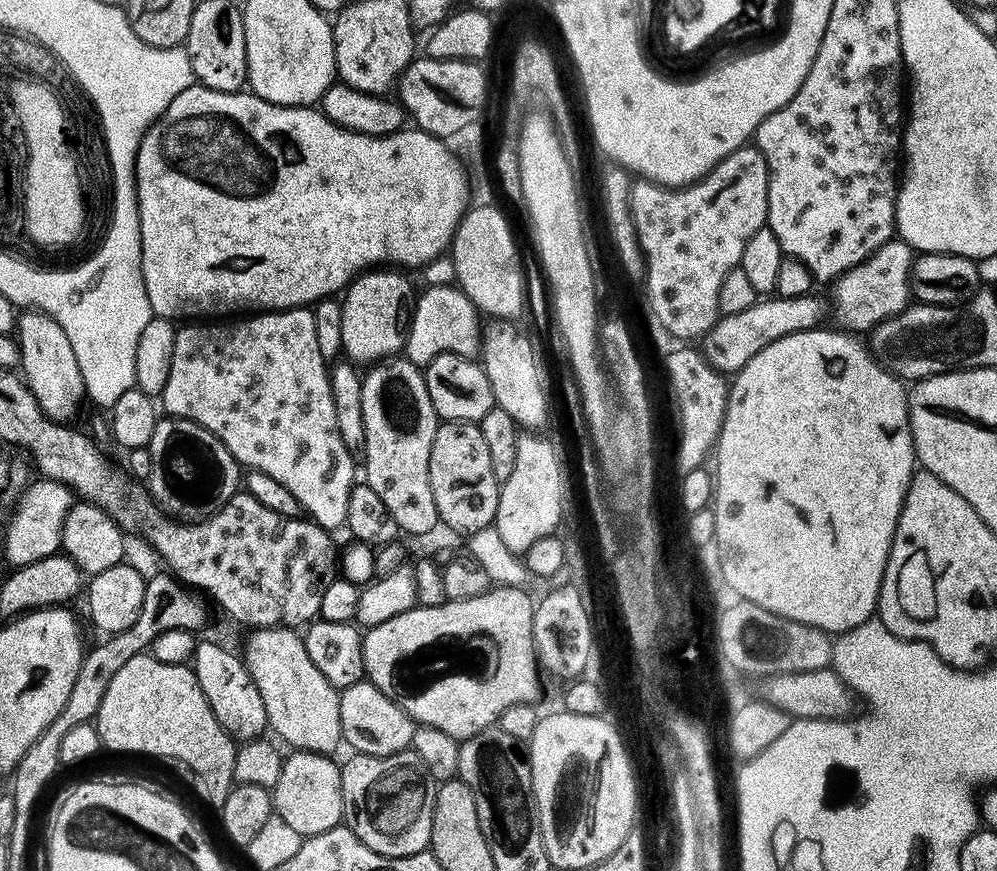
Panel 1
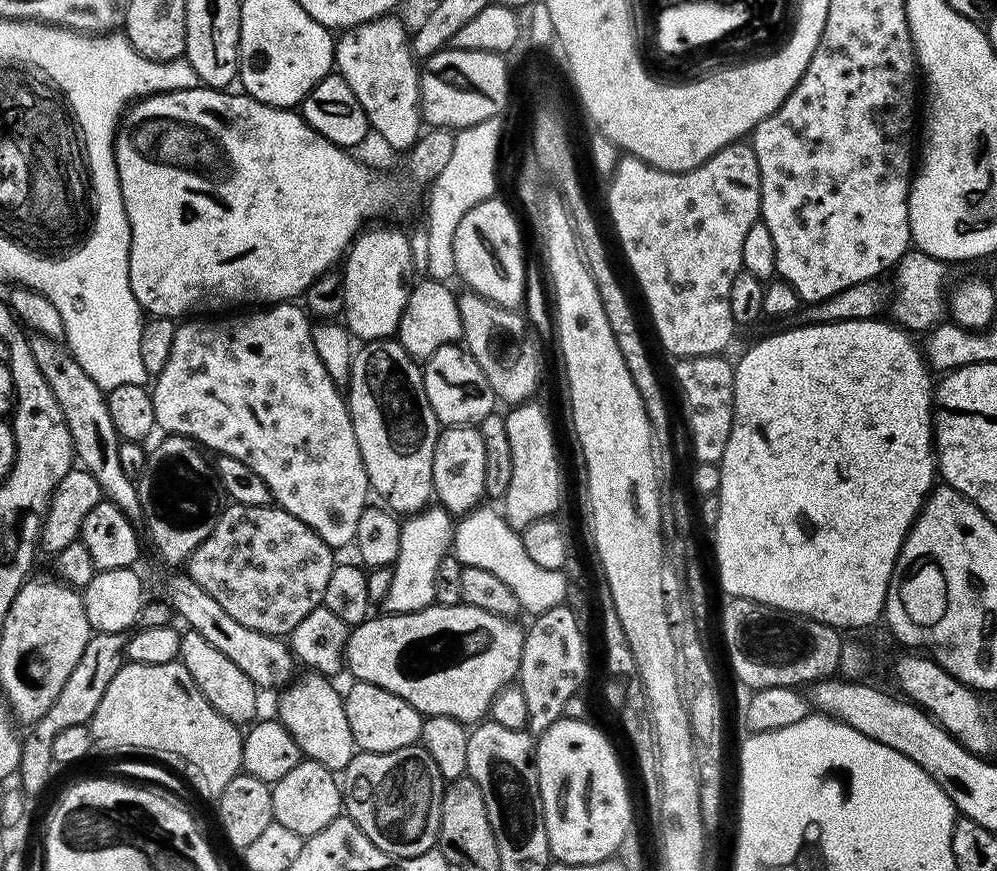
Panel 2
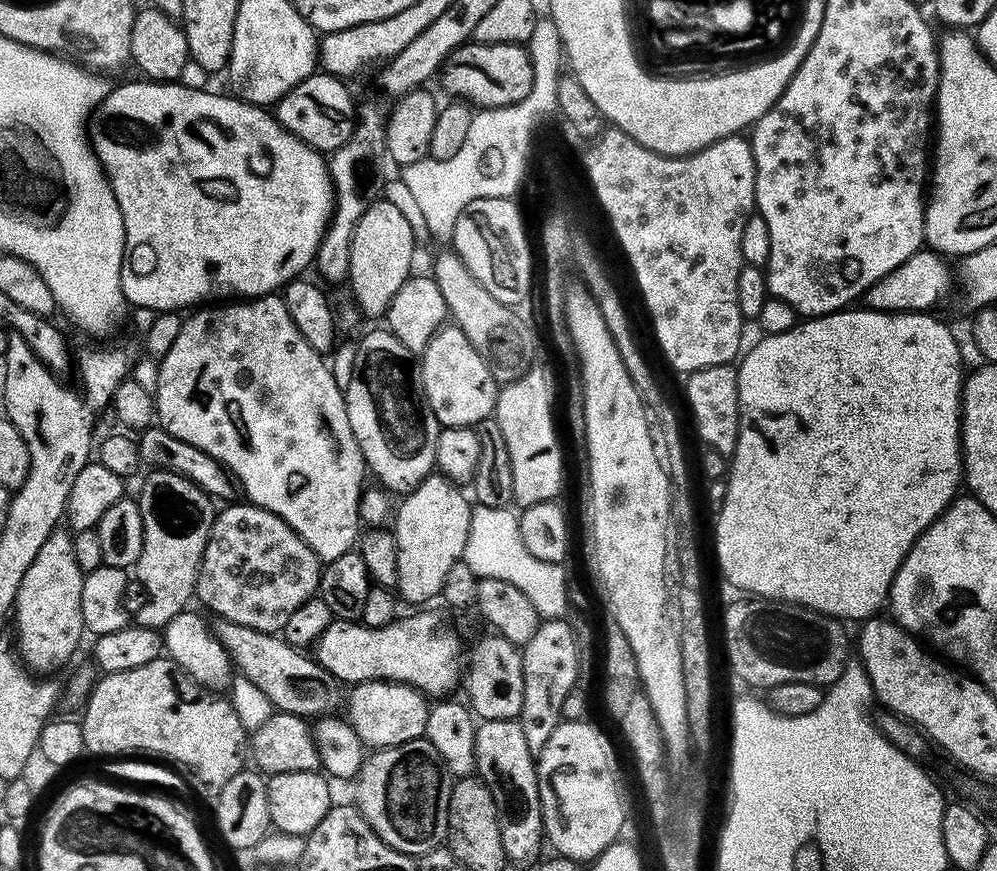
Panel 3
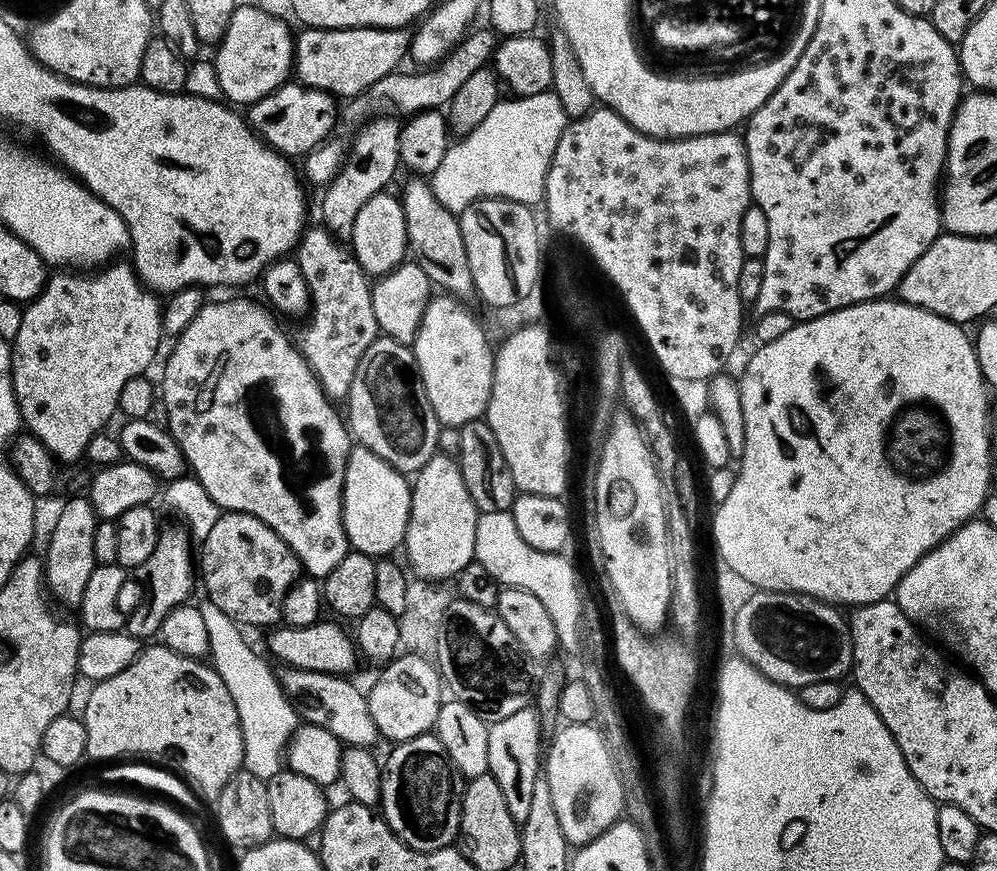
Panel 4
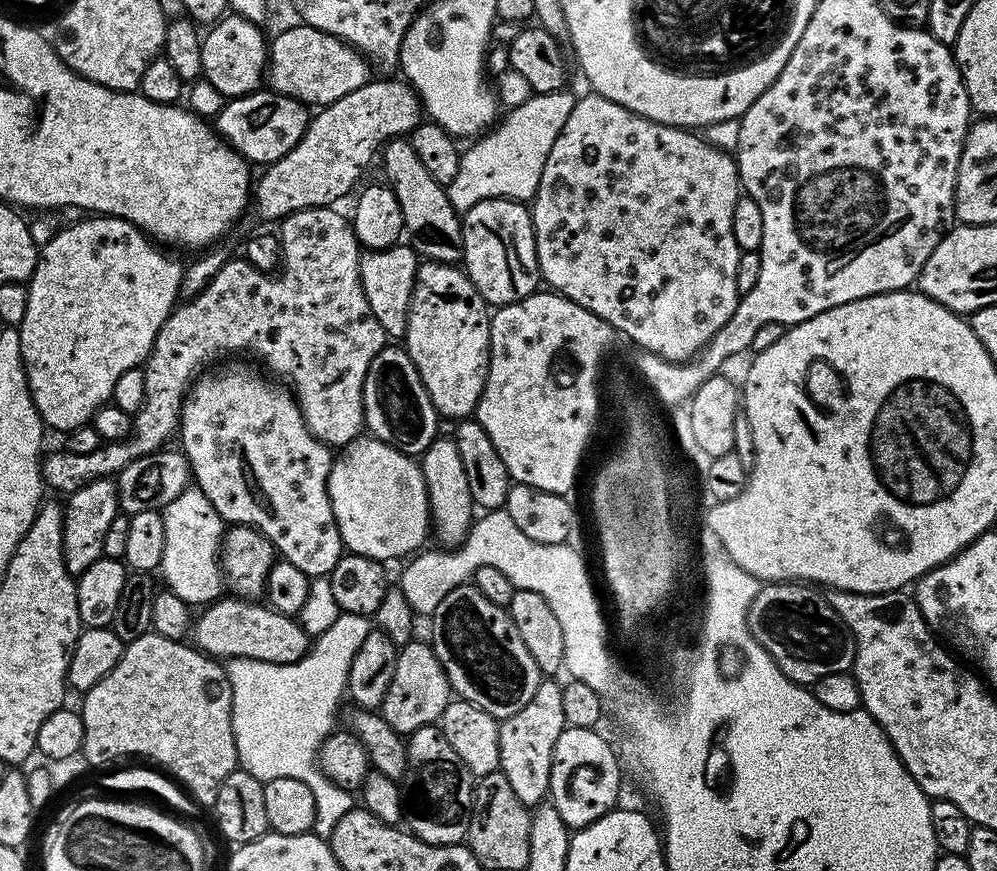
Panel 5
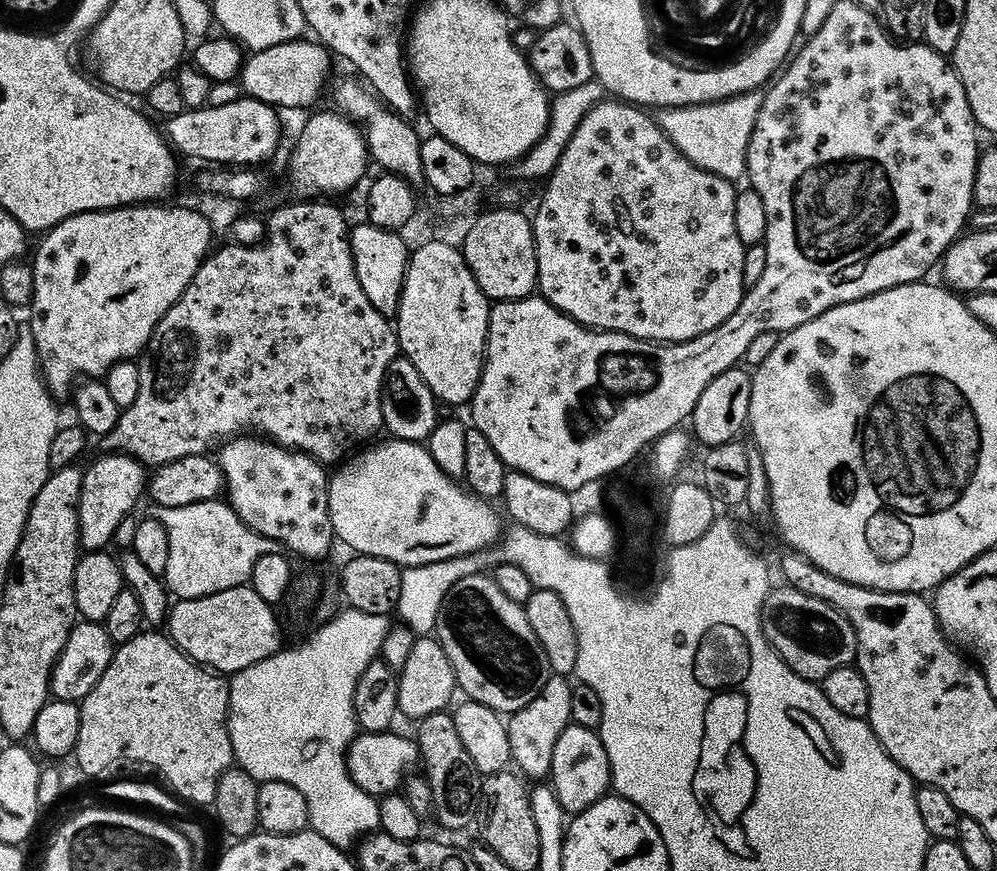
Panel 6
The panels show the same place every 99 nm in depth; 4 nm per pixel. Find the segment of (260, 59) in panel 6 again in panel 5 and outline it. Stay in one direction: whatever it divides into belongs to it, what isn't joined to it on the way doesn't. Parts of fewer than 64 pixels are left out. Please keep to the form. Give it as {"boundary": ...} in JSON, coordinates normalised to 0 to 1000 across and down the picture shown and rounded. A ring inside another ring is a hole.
{"boundary":[[[307,26],[298,29],[298,32],[289,32],[272,42],[267,79],[267,92],[272,104],[282,106],[306,122],[328,122],[369,95],[371,73],[365,61],[358,60],[346,46],[340,46]]]}

